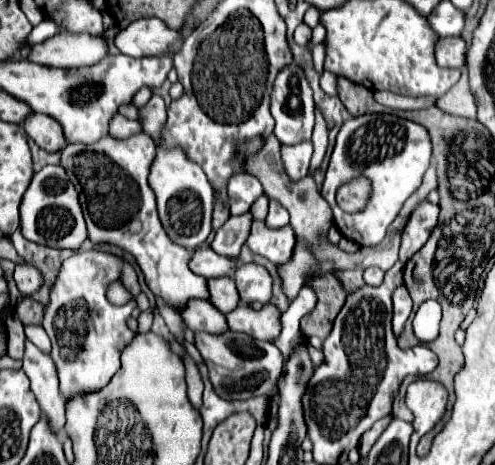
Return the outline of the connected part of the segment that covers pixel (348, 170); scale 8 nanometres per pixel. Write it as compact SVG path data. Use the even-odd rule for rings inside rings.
M363 114L347 120L337 134L337 144L331 154L321 194L329 202L335 226L339 232L359 246L377 246L395 216L399 214L403 202L421 186L423 174L431 160L431 140L425 126L411 120L403 120L395 114ZM355 176L365 176L373 182L373 194L363 212L347 214L337 205L335 192L343 182Z

